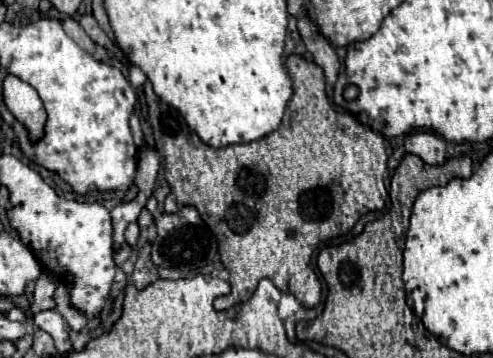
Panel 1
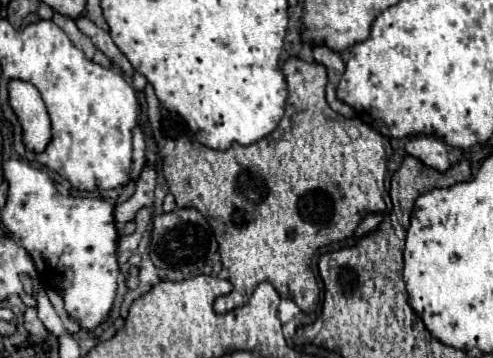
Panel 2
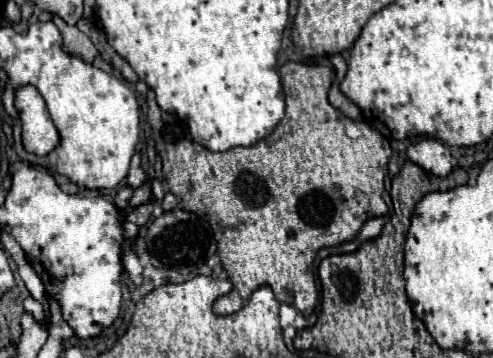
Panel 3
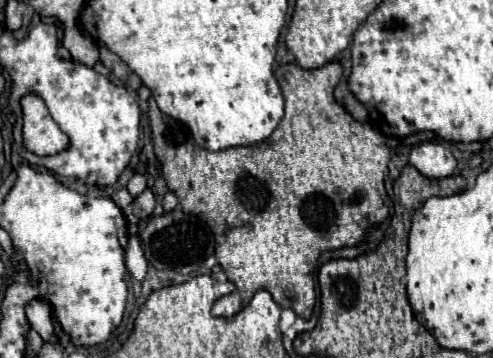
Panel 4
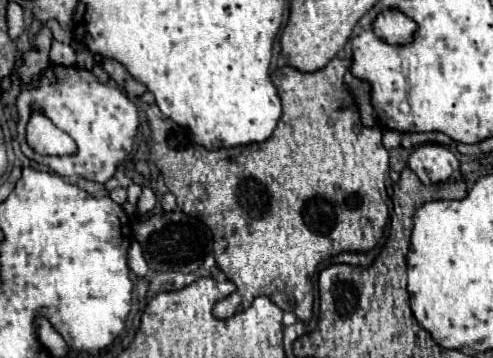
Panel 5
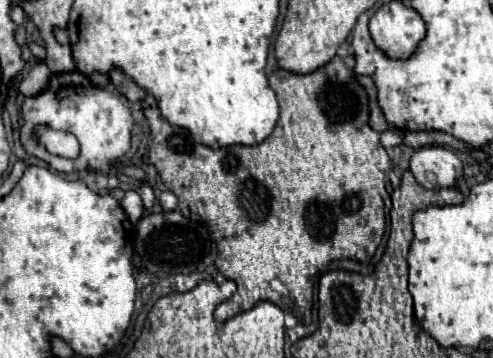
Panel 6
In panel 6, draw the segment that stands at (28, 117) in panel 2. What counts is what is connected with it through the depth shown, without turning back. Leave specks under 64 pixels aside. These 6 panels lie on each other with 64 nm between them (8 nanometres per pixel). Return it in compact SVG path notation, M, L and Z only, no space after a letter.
M38 128L38 138L46 146L48 152L64 158L76 158L78 156L78 140L70 132L62 130L50 130L50 128Z

